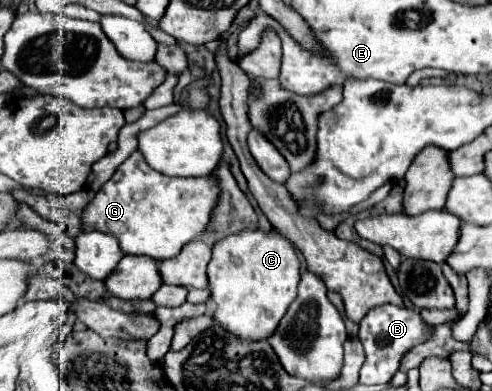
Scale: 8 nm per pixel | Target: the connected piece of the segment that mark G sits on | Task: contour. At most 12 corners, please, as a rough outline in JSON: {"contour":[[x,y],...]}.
{"contour":[[133,151],[83,209],[125,255],[179,255],[211,219],[211,177]]}

